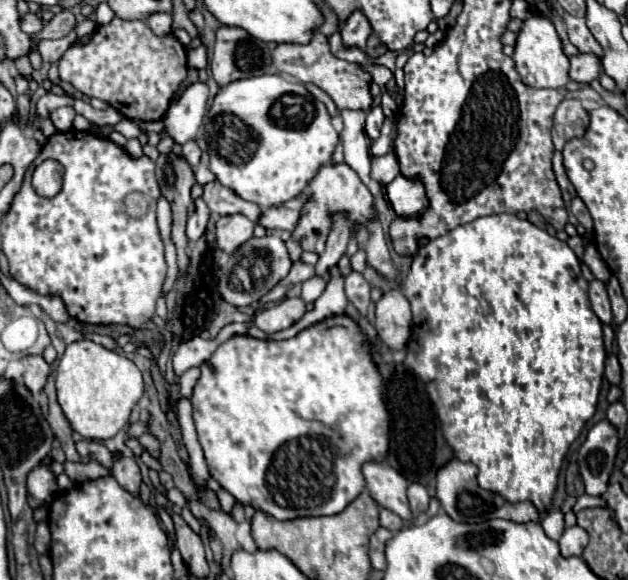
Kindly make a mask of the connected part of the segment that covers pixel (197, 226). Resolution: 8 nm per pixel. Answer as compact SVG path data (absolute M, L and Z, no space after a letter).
M201 198L195 200L195 212L187 222L187 240L193 244L197 242L203 234L205 234L205 226L209 220L209 208L205 206L205 202Z

